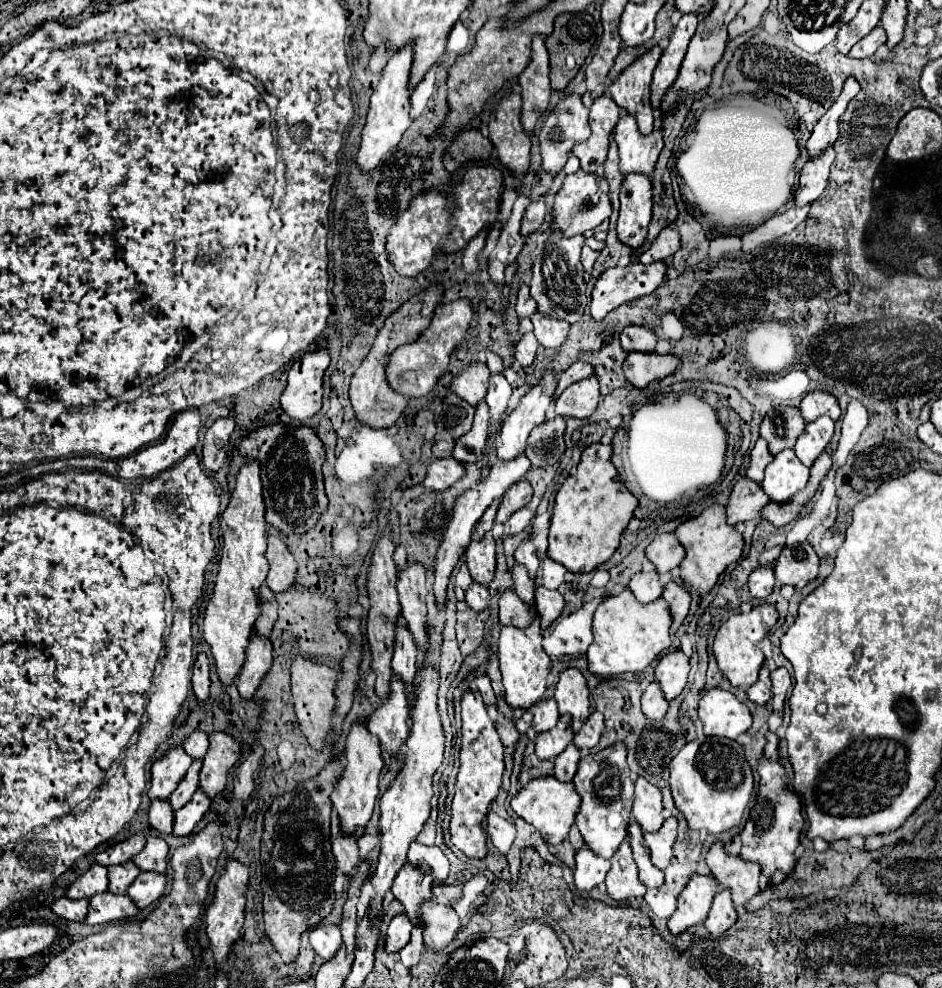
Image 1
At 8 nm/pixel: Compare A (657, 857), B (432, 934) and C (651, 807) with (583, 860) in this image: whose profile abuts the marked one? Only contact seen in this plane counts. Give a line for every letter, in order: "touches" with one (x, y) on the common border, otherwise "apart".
A: apart
B: apart
C: apart

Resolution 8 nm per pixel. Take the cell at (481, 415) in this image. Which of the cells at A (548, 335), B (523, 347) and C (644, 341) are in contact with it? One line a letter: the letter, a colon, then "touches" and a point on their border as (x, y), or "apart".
A: apart
B: apart
C: apart

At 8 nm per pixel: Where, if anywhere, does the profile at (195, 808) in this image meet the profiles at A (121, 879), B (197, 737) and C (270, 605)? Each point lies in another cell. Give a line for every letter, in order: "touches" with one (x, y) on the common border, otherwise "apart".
A: apart
B: apart
C: apart

